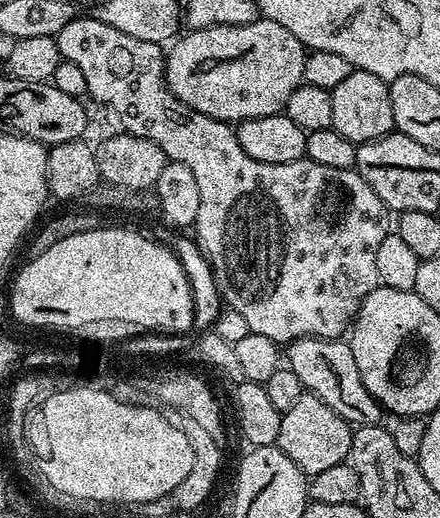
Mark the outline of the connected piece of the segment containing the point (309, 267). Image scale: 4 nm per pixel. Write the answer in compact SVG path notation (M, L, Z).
M94 18L71 20L58 34L59 55L64 60L73 62L73 66L81 69L81 75L85 77L87 96L95 99L99 104L108 104L115 111L119 124L128 136L145 138L157 146L167 156L168 161L184 164L193 170L193 178L197 178L197 190L201 194L201 206L197 206L197 218L193 225L193 236L198 241L200 250L211 264L212 273L215 275L216 286L222 296L222 303L228 308L237 310L237 314L245 317L249 322L249 330L257 334L265 334L265 338L273 338L273 342L280 346L286 346L293 340L300 340L306 336L317 336L320 340L333 340L342 337L350 329L355 315L363 300L375 288L380 287L377 278L377 246L381 246L381 238L389 235L389 228L383 221L385 209L381 198L373 194L369 182L359 176L358 171L350 168L334 168L333 166L321 166L321 162L313 162L309 159L294 160L284 164L270 164L269 162L257 162L241 150L241 142L236 129L226 120L214 120L189 106L185 106L177 97L167 89L167 65L165 52L162 47L153 42L141 42L141 38L129 38L129 34L121 34L121 30L113 30L105 22Z

